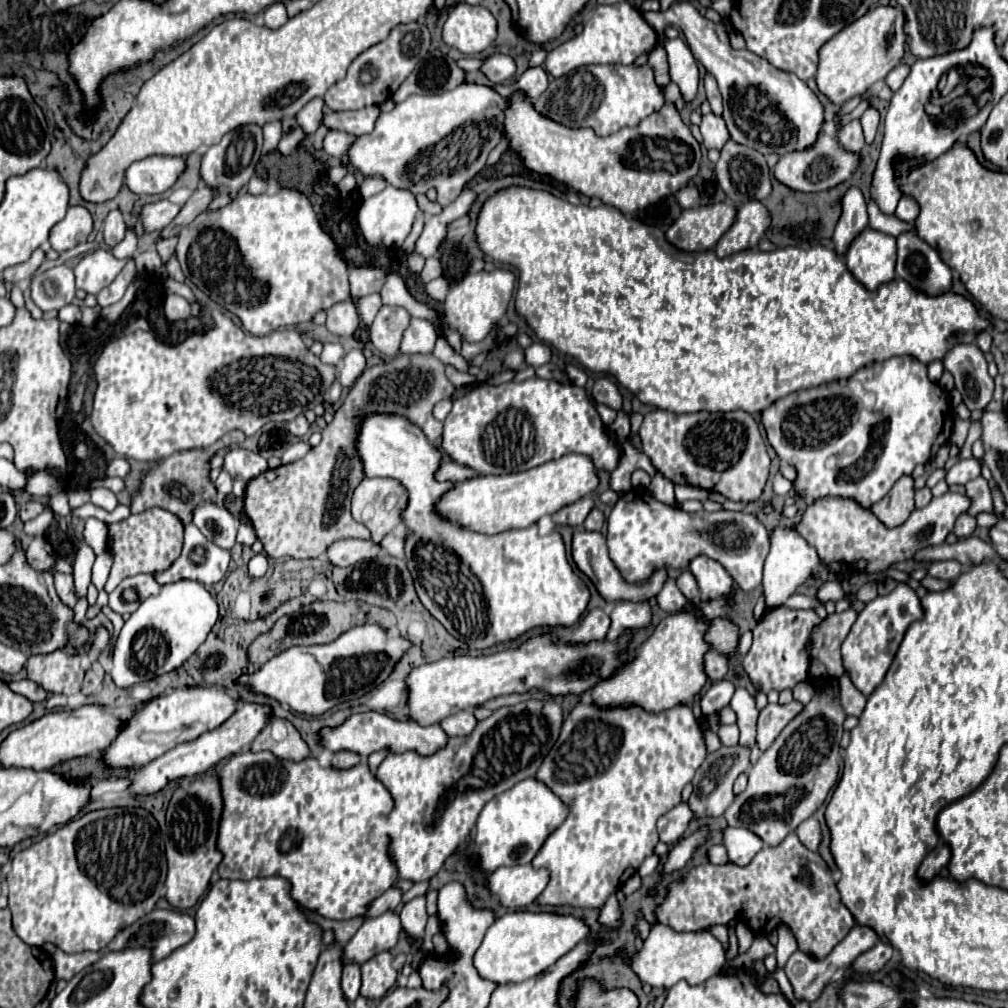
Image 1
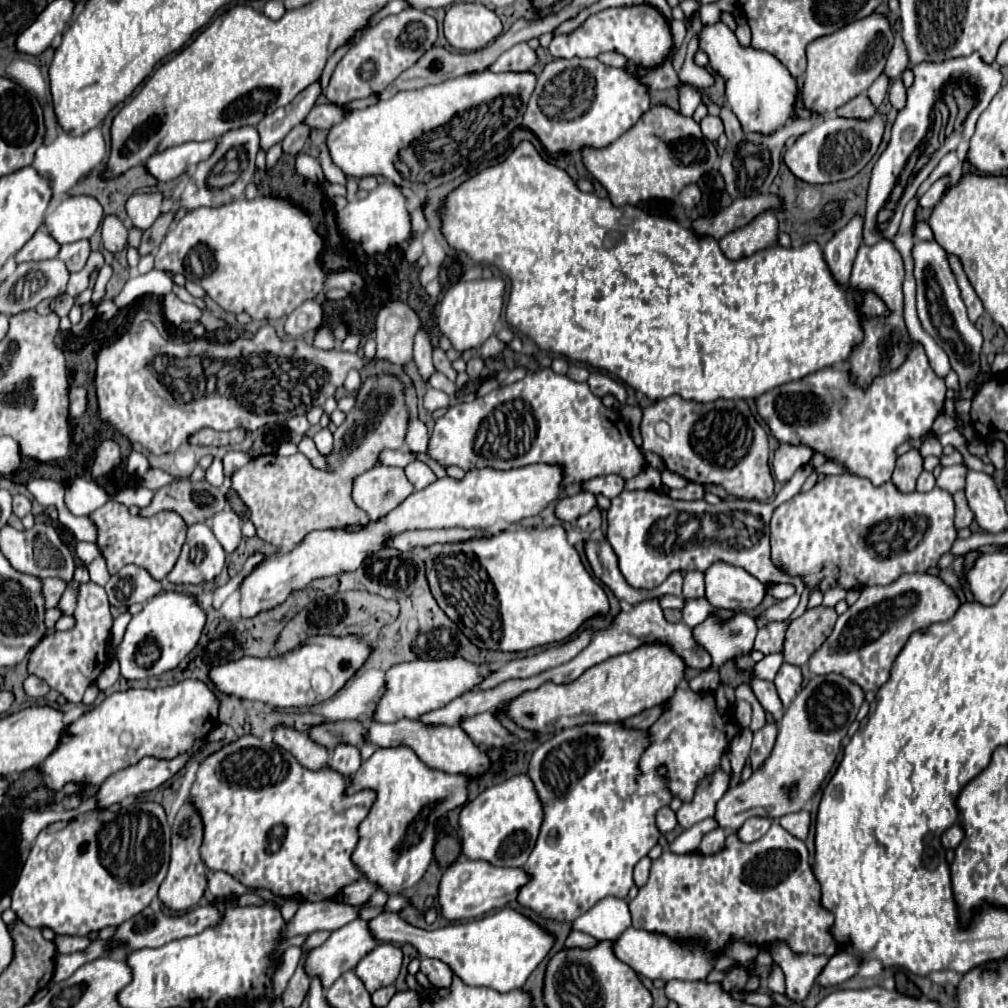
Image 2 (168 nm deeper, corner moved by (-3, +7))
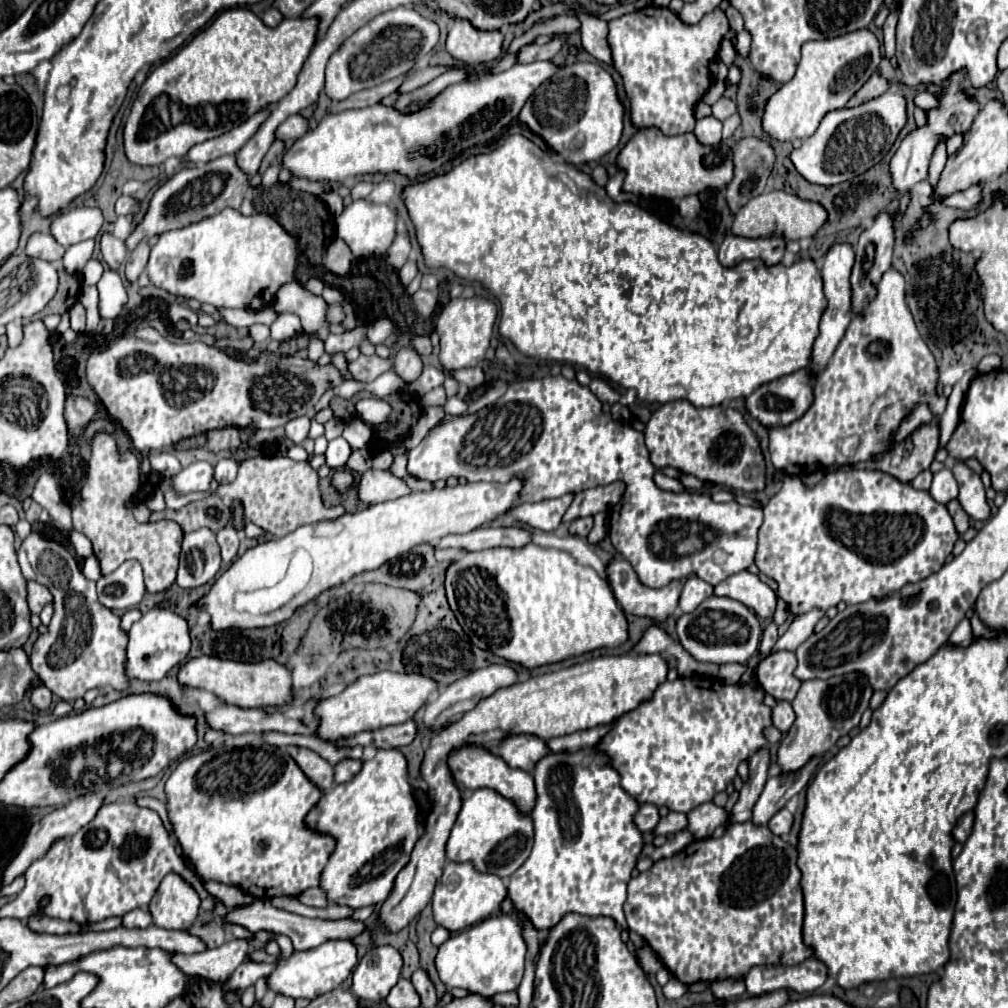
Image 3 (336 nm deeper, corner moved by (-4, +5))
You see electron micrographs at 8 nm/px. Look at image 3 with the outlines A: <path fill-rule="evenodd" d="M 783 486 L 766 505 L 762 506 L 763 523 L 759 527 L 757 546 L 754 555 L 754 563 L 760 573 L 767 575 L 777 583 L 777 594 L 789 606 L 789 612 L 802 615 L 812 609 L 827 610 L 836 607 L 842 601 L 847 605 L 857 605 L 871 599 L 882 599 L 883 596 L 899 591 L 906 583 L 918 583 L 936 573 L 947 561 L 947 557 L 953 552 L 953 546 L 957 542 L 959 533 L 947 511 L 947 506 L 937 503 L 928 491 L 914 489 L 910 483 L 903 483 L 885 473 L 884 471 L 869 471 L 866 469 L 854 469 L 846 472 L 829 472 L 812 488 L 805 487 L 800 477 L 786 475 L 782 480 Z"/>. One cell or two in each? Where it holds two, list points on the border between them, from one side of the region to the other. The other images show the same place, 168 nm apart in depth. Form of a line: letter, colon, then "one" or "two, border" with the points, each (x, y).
A: one

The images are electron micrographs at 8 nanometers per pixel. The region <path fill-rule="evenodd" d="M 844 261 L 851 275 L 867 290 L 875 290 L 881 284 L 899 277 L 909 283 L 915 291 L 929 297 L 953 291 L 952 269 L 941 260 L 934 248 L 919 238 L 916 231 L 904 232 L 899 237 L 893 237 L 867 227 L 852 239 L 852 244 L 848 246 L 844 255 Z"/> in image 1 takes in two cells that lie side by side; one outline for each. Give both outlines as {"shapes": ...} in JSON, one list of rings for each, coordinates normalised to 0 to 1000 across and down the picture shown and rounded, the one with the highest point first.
{"shapes":[[[[864,225],[845,237],[837,253],[839,266],[860,288],[888,277],[889,258],[889,235]]],[[[909,229],[889,235],[889,275],[922,295],[945,289],[945,269]]]]}

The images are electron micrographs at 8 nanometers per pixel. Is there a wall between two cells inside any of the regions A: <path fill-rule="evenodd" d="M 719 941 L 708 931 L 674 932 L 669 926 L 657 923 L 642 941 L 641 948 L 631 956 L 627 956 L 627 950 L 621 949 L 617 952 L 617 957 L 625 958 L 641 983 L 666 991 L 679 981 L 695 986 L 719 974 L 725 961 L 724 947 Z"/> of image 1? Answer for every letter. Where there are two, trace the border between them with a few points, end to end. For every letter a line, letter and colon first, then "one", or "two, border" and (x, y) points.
A: one

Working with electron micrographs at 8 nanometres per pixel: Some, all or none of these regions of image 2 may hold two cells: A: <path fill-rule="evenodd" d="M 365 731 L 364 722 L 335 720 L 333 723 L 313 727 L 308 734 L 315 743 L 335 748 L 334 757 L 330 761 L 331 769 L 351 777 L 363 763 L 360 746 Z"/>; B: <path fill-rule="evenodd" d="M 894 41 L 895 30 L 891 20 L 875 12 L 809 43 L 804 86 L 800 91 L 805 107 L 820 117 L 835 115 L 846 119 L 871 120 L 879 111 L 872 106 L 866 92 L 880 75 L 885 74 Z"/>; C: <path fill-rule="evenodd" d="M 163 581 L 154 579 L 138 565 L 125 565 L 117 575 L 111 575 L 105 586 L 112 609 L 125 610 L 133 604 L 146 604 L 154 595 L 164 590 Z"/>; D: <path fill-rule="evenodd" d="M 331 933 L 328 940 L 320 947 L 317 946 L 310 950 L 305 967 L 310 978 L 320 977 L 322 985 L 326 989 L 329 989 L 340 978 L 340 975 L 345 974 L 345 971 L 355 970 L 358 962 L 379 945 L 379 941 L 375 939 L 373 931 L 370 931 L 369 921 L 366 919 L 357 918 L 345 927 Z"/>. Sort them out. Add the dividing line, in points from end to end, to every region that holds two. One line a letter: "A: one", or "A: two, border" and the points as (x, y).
A: two, border (359, 747), (356, 744), (344, 741), (340, 742), (335, 748)
B: two, border (865, 92), (850, 98), (834, 114)
C: one
D: one

